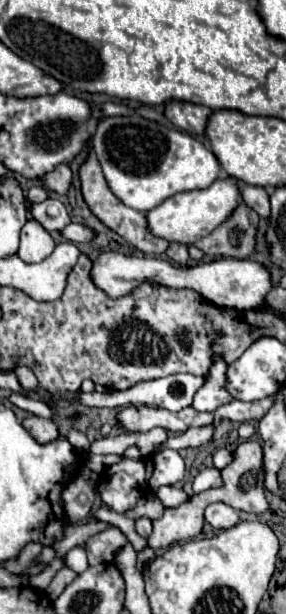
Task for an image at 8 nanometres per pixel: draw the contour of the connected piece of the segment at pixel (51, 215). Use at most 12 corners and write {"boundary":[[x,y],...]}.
{"boundary":[[61,200],[33,204],[29,212],[47,232],[71,222]]}

